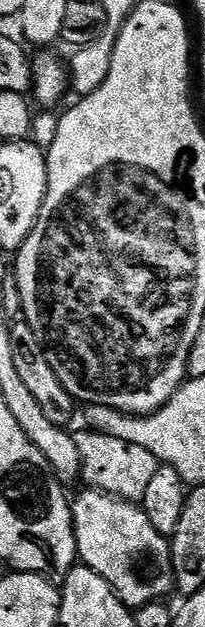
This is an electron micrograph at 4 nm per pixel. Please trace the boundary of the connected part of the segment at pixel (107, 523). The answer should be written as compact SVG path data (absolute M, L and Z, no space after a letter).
M85 489L72 502L73 533L76 536L77 553L80 562L99 573L126 607L136 609L143 604L162 600L174 588L173 562L170 542L159 534L146 517L144 510L134 502L128 502L99 490Z

